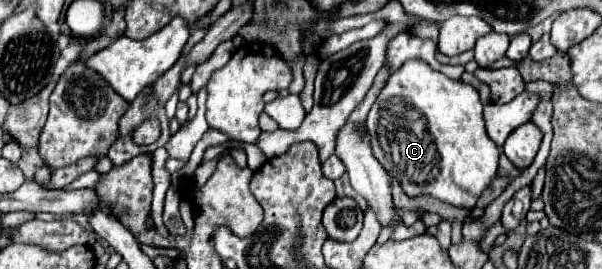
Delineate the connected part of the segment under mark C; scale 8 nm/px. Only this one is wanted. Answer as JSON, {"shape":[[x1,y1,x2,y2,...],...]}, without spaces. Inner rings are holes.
{"shape":[[409,59,389,77,381,89,377,101,367,115,367,131,371,135,371,149,383,169,399,181,403,191,411,197,431,195,443,203,455,207,473,209,477,197,493,181,499,169,499,149,493,145,485,131,483,105,479,93,461,79,449,79,447,75,433,71,421,59]]}

